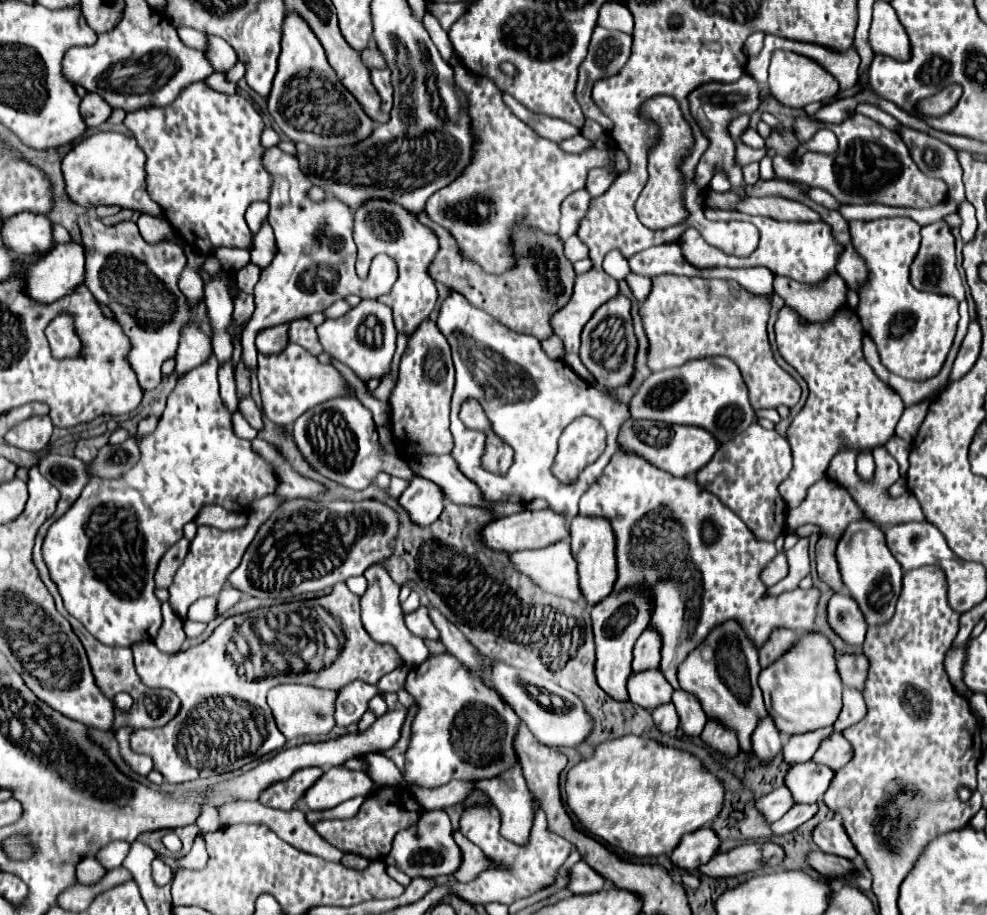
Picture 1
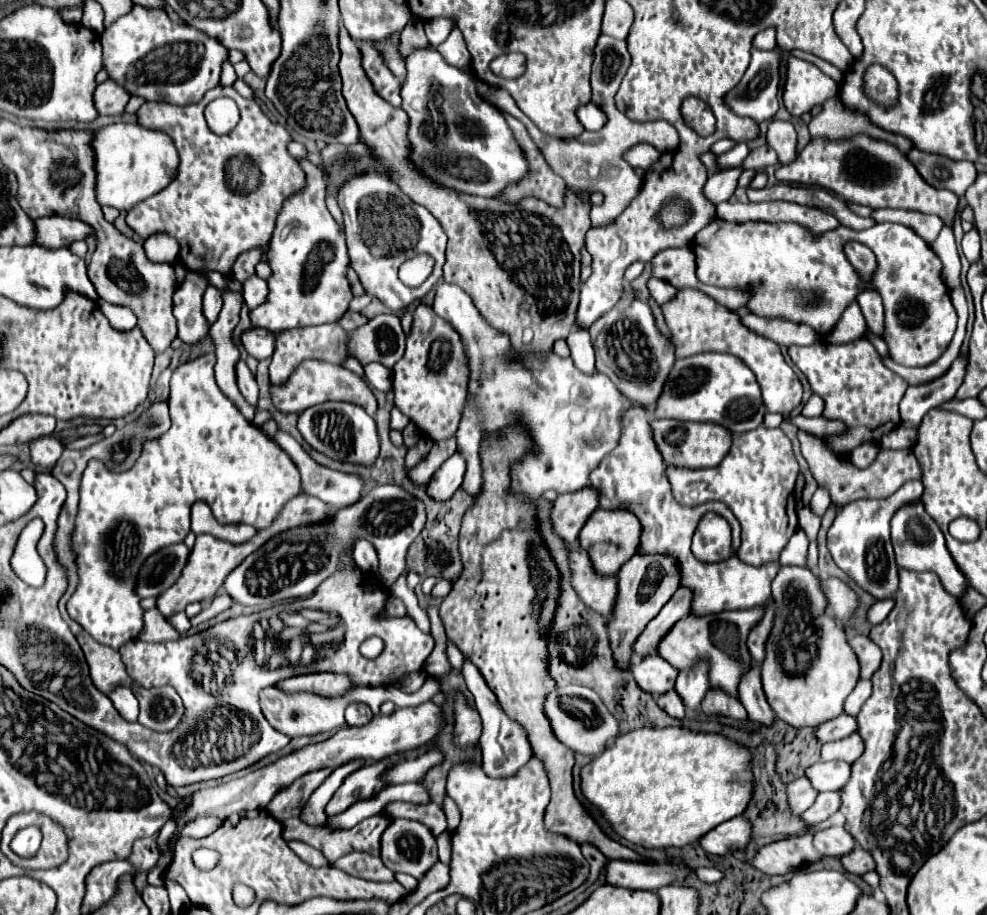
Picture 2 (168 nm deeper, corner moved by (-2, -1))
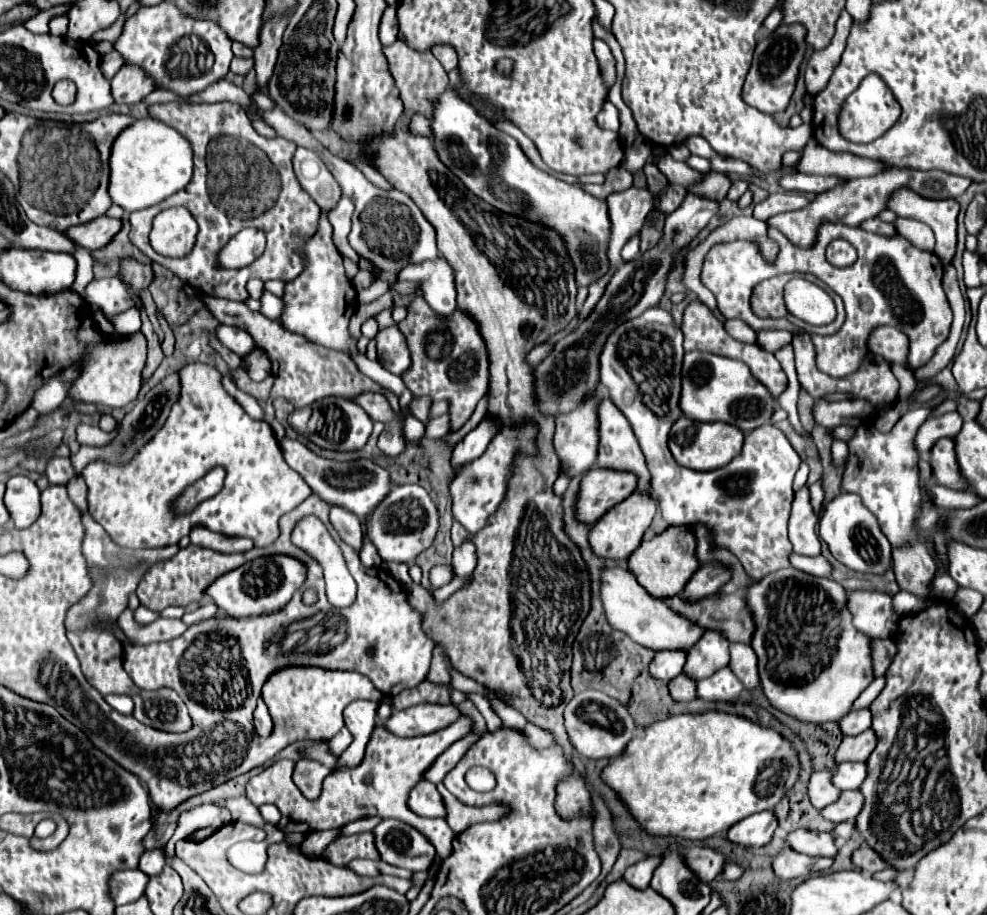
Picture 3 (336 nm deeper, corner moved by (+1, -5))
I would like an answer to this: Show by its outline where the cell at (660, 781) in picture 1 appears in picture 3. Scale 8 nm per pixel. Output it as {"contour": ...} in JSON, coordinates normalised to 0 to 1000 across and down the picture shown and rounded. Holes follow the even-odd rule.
{"contour":[[[713,777],[677,784],[655,795],[655,801],[642,805],[630,825],[618,830],[616,838],[610,843],[610,851],[632,873],[640,891],[659,913],[717,917],[736,910],[744,899],[762,889],[784,884],[804,860],[809,845],[809,823],[788,799],[744,779]]]}

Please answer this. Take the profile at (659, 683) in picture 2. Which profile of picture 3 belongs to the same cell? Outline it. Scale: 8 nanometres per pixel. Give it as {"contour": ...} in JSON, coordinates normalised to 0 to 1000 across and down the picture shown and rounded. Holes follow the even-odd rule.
{"contour":[[[675,709],[675,711],[667,711],[661,727],[659,727],[659,736],[665,742],[673,742],[679,744],[683,742],[687,736],[691,736],[691,727],[695,725],[695,711],[687,711],[687,709]]]}

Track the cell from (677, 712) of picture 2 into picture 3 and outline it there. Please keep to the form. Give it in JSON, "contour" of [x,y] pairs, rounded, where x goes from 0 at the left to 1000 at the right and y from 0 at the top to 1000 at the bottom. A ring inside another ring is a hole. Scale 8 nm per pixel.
{"contour":[[[689,736],[679,744],[679,757],[685,766],[701,766],[705,762],[705,746],[695,736]]]}

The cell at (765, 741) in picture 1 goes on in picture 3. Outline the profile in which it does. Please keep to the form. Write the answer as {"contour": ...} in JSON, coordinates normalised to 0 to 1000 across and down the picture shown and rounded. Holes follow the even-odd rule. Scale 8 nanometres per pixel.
{"contour":[[[740,705],[740,731],[752,744],[754,753],[766,753],[770,749],[768,729],[766,729],[766,714],[760,705]]]}

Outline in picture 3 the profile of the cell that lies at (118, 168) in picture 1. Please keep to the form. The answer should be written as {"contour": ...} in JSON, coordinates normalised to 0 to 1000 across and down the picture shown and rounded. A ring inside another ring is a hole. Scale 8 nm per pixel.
{"contour":[[[140,130],[116,154],[111,169],[111,215],[130,233],[160,224],[164,217],[186,207],[195,196],[195,158],[178,141],[156,132]]]}

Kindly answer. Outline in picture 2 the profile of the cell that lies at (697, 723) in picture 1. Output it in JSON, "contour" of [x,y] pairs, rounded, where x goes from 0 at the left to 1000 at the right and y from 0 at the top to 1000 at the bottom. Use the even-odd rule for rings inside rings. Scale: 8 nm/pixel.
{"contour":[[[710,722],[700,733],[690,733],[686,740],[684,753],[690,762],[690,766],[694,766],[694,773],[706,777],[710,773],[710,766],[714,764],[714,757],[716,757],[716,727],[714,727],[714,722]]]}

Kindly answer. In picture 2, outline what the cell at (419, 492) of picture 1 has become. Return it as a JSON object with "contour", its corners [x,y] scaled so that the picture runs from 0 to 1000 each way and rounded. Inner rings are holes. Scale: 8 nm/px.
{"contour":[[[461,495],[455,499],[437,521],[433,530],[433,541],[439,543],[439,548],[455,548],[459,539],[465,534],[471,517],[471,502]]]}

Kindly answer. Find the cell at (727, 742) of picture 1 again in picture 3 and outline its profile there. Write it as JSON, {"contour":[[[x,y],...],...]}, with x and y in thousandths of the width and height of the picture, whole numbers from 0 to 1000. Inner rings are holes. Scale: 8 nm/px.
{"contour":[[[740,729],[727,731],[727,736],[707,746],[707,762],[715,766],[742,766],[750,760],[750,755],[752,749],[748,746],[748,740],[744,740]]]}

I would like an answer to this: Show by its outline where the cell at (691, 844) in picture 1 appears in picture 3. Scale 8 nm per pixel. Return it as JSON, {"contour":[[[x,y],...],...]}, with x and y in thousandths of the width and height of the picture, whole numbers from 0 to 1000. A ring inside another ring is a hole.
{"contour":[[[782,886],[764,889],[738,908],[738,917],[754,926],[774,926],[782,919],[782,913],[788,904],[788,897]]]}

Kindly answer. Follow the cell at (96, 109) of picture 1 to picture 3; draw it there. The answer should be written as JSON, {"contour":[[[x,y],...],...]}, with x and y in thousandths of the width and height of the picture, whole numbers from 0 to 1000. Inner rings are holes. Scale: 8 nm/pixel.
{"contour":[[[126,71],[113,84],[113,106],[118,113],[142,113],[148,104],[160,97],[156,84],[140,71]]]}

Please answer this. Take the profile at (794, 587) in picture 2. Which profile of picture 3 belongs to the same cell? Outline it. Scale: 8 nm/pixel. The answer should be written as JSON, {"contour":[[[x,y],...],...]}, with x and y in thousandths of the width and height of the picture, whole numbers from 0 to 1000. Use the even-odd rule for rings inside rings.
{"contour":[[[804,620],[780,626],[780,631],[770,633],[756,646],[756,661],[760,661],[760,670],[764,670],[766,685],[760,705],[768,716],[772,755],[784,773],[811,788],[829,792],[853,786],[863,775],[867,762],[886,742],[881,727],[881,698],[865,687],[857,652],[859,648],[851,637],[819,628]]]}

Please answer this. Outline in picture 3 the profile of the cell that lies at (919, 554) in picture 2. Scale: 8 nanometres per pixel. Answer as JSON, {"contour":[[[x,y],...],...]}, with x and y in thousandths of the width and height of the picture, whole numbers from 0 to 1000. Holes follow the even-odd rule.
{"contour":[[[944,445],[924,447],[916,451],[902,473],[892,473],[886,464],[867,467],[863,480],[859,480],[859,499],[855,506],[853,534],[871,541],[873,550],[888,563],[894,583],[904,598],[920,596],[928,589],[928,565],[932,558],[932,532],[930,532],[930,493],[926,478],[930,467],[940,458]]]}

